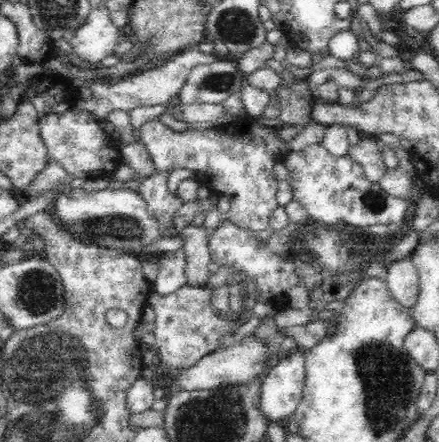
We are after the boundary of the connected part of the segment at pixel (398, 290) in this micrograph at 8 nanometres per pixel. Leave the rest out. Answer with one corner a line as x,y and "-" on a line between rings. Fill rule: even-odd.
408,259
389,263
385,281
394,298
402,306
412,309
418,304
418,296
420,296
419,272

